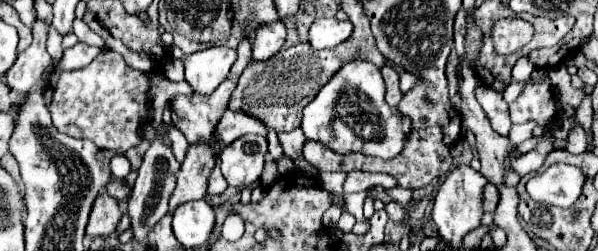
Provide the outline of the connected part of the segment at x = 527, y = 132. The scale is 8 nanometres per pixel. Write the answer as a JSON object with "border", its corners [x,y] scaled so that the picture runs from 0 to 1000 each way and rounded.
{"border":[[[880,486],[880,494],[860,494],[860,502],[856,502],[856,518],[853,518],[853,534],[849,534],[853,566],[863,582],[863,574],[870,574],[870,566],[883,558],[883,550],[890,542],[890,510],[893,510],[893,502],[896,502],[893,486]]]}

